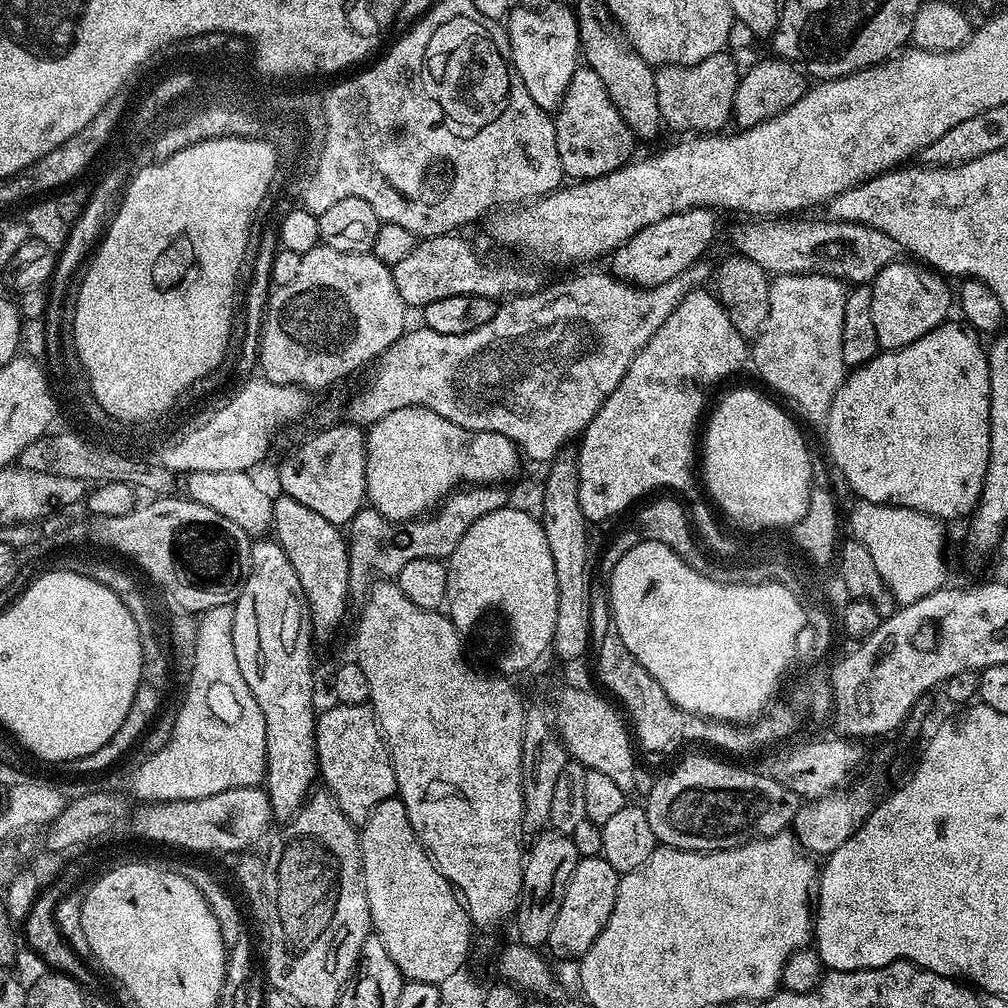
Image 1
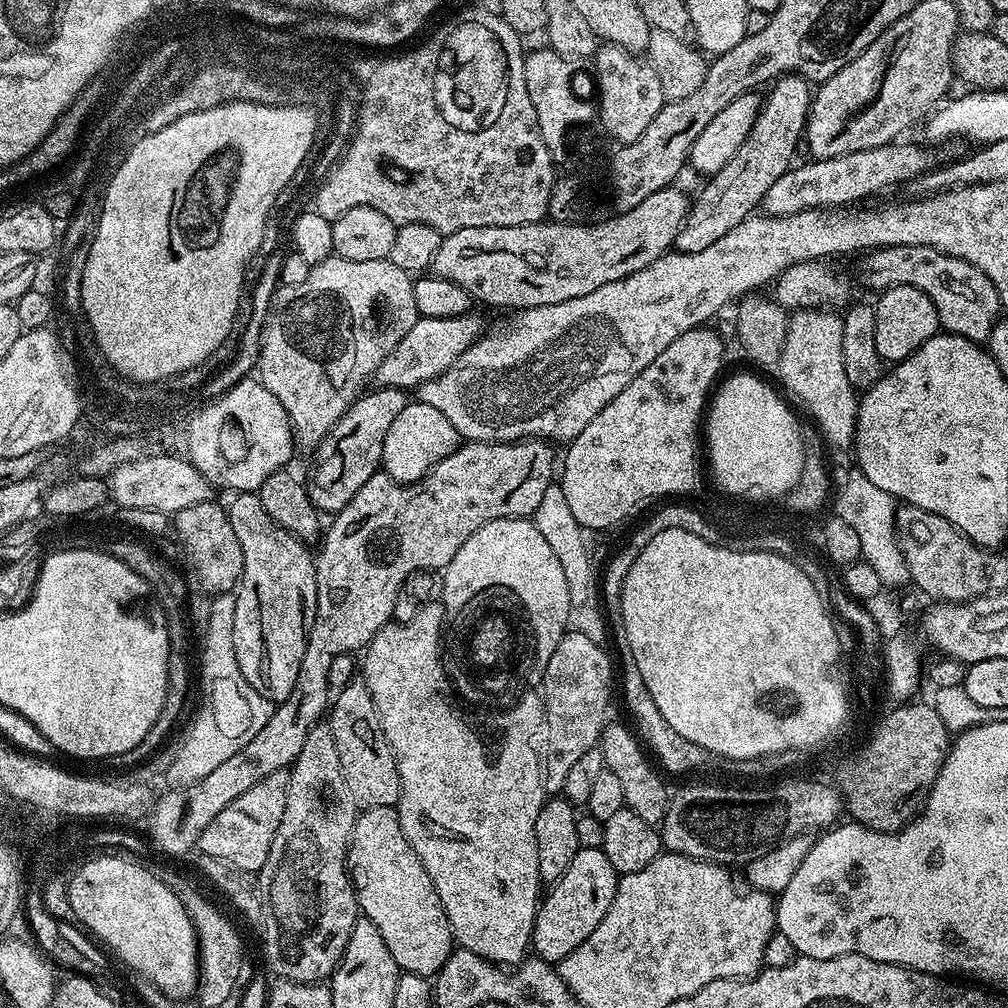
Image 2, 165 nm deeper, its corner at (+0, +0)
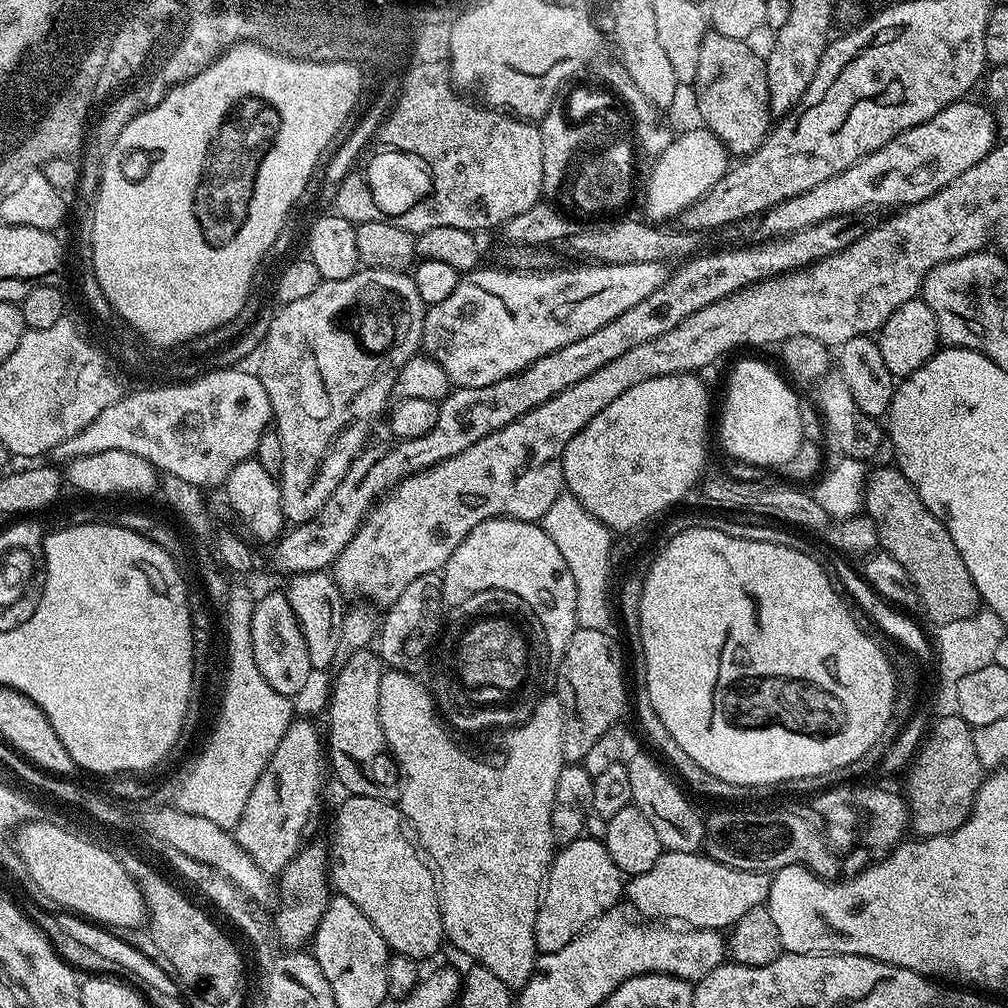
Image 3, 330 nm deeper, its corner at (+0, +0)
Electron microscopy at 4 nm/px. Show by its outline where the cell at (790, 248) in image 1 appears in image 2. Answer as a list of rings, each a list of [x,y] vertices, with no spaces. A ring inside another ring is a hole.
[[[890,246],[873,248],[864,276],[875,290],[894,286],[914,286],[922,290],[934,302],[938,310],[940,327],[953,336],[965,336],[967,340],[987,341],[990,330],[1001,319],[1002,307],[994,282],[970,262],[934,250],[930,246]]]

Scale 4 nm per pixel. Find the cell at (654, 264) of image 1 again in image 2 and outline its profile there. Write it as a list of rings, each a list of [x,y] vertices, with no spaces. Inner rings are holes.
[[[795,74],[781,76],[768,90],[768,100],[766,96],[761,103],[758,118],[750,134],[746,134],[746,142],[738,146],[734,158],[730,158],[722,170],[707,177],[705,184],[708,185],[701,190],[697,200],[695,197],[691,201],[688,217],[676,235],[675,251],[697,252],[714,246],[722,234],[730,234],[738,222],[753,215],[763,205],[766,190],[793,167],[792,155],[799,144],[801,147],[814,92],[809,81]]]

